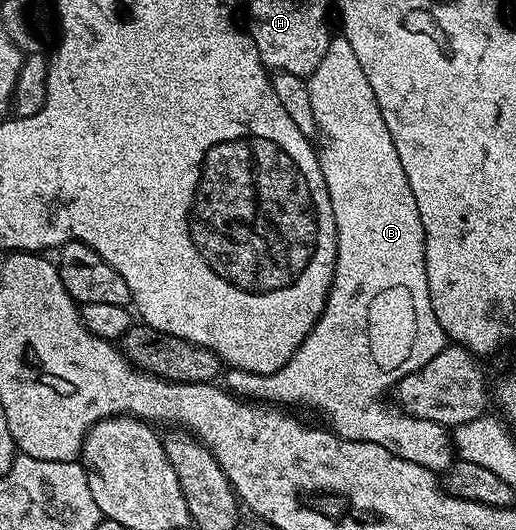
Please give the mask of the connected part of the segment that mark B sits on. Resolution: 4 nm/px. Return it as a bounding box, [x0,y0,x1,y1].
[224,37,456,473]

